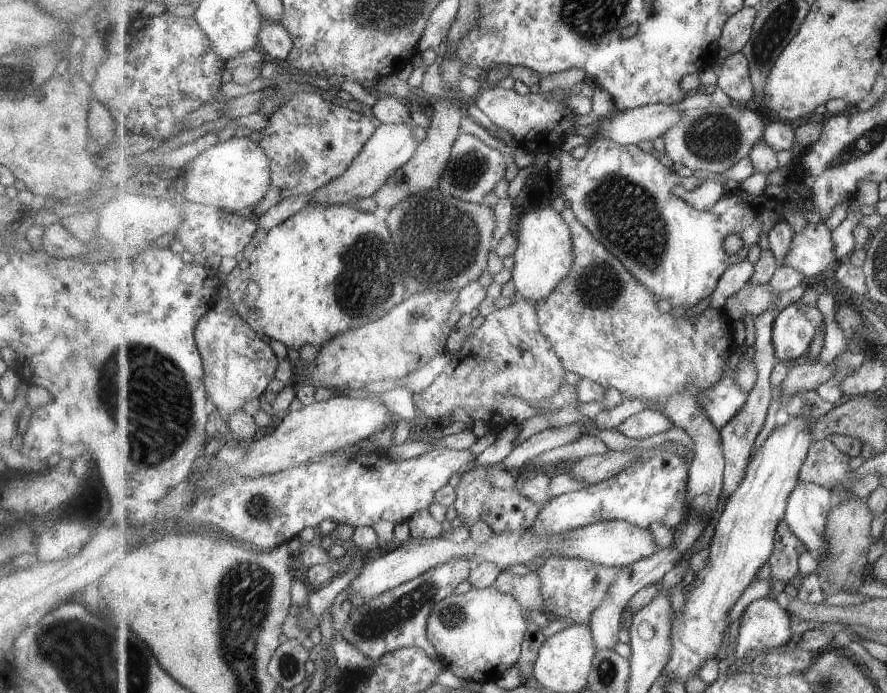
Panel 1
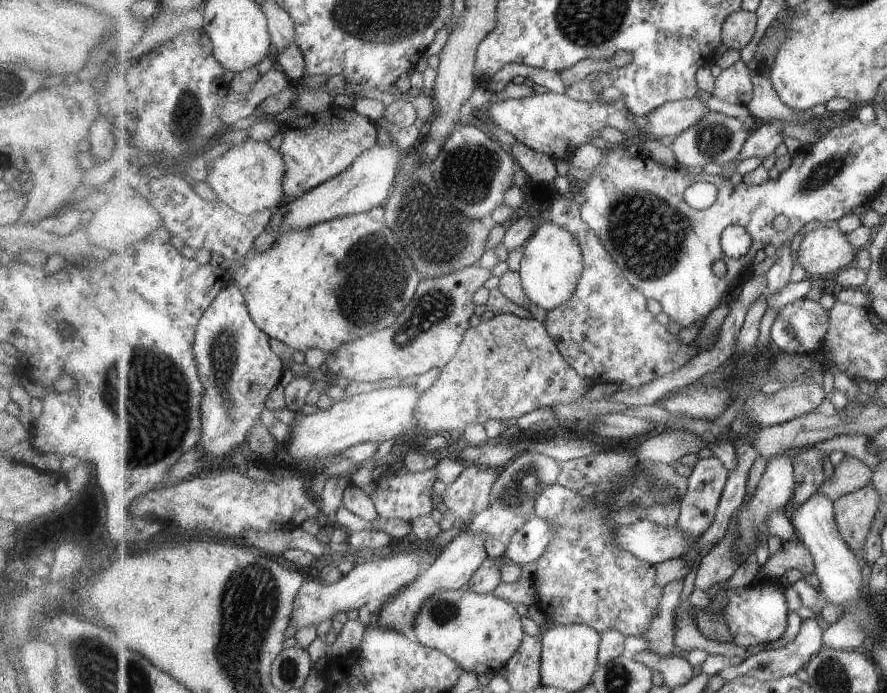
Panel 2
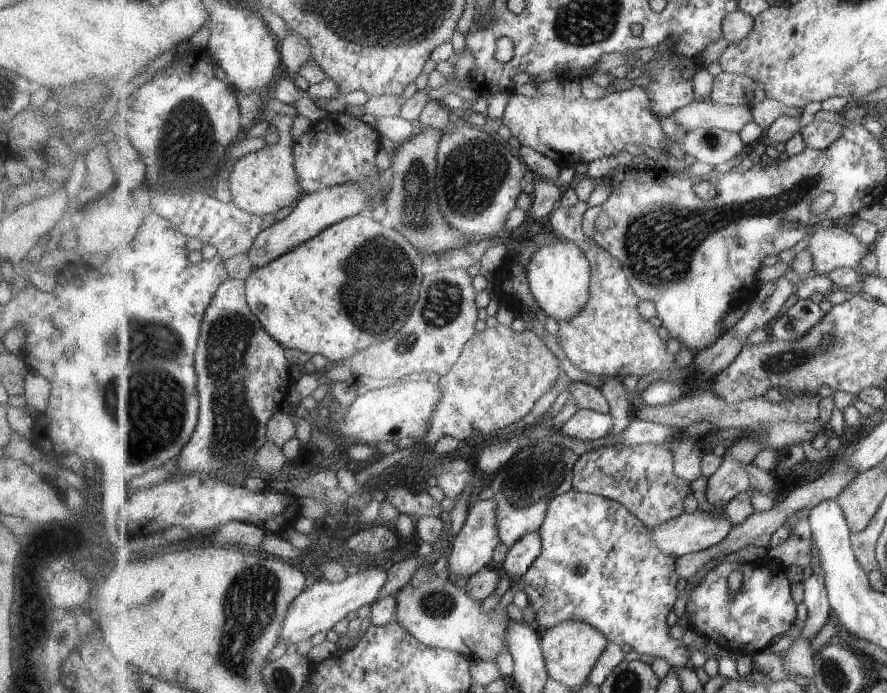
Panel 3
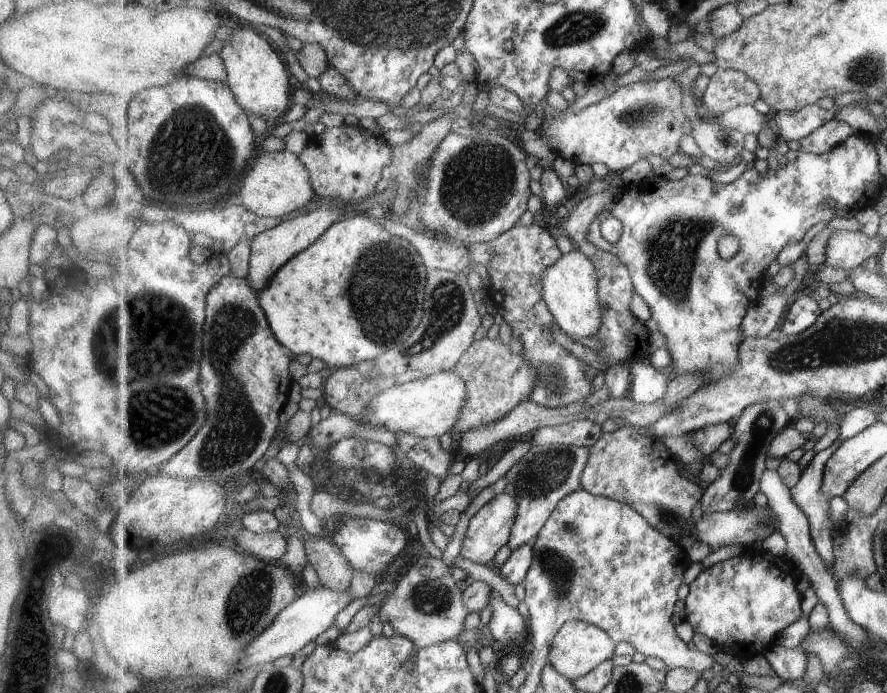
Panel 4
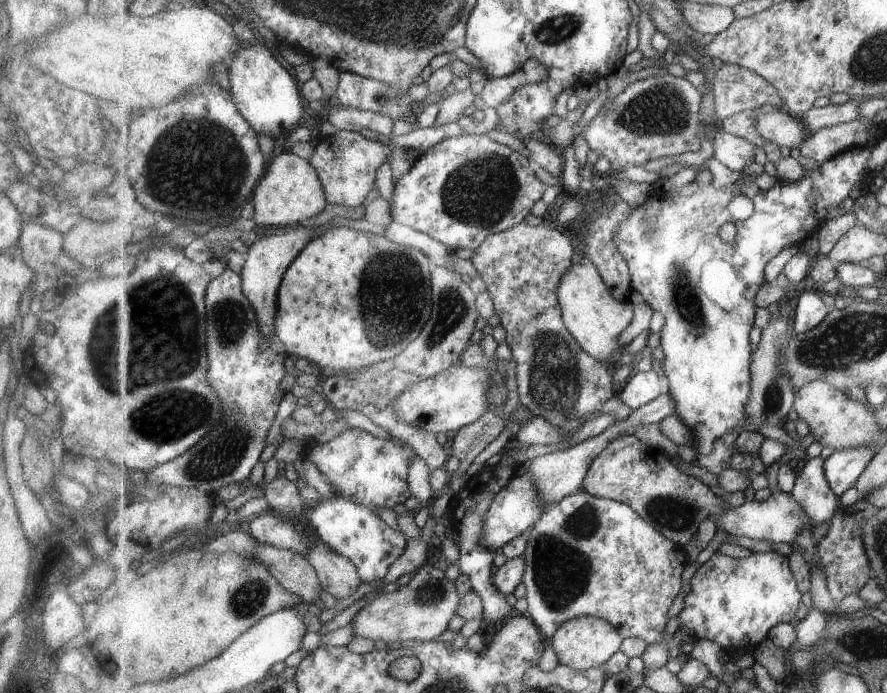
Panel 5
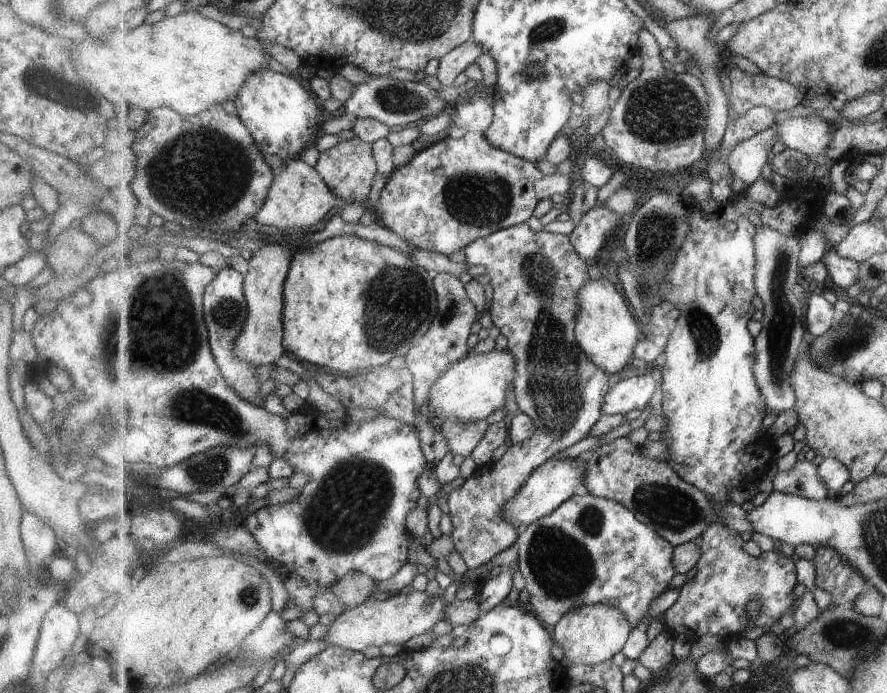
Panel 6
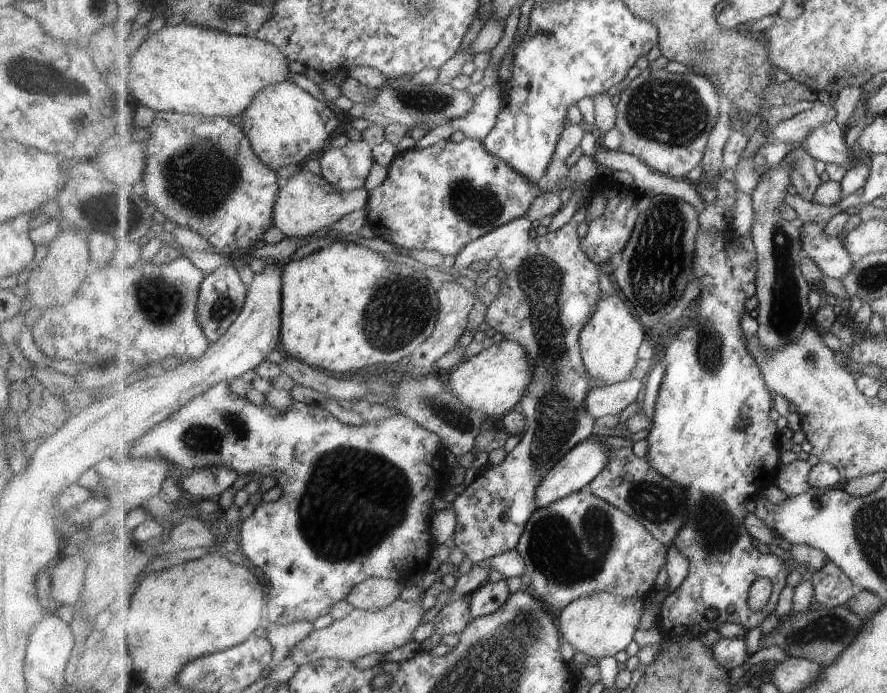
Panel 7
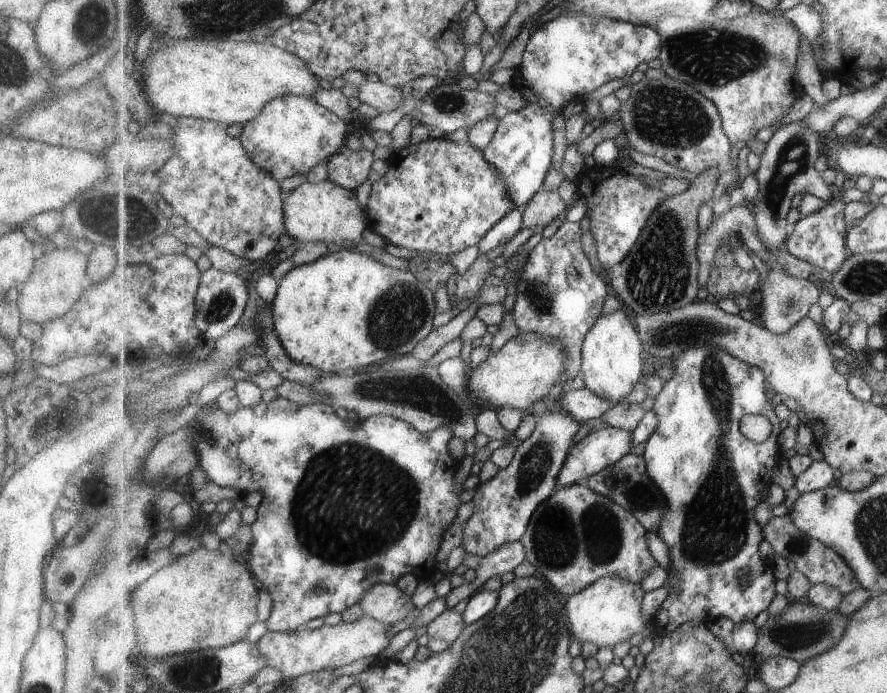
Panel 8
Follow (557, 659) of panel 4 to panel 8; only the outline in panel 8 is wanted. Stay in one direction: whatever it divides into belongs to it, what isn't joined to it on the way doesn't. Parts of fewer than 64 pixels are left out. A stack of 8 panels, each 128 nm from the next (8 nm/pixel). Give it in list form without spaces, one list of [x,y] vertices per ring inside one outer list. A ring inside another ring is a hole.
[[[616,577],[600,579],[595,585],[565,601],[564,612],[567,614],[572,637],[582,644],[590,643],[598,648],[613,649],[617,644],[631,640],[635,634],[650,636],[642,614],[646,598],[647,594],[639,584]]]

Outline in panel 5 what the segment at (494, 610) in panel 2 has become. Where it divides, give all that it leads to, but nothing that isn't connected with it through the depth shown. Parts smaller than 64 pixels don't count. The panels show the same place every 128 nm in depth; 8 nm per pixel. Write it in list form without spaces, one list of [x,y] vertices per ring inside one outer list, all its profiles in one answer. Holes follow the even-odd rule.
[[[428,562],[405,586],[369,600],[354,619],[355,635],[373,641],[383,639],[385,642],[389,640],[400,640],[402,643],[414,640],[433,641],[433,638],[437,638],[439,634],[449,631],[449,624],[457,615],[461,603],[462,599],[457,594],[453,570],[443,572]]]

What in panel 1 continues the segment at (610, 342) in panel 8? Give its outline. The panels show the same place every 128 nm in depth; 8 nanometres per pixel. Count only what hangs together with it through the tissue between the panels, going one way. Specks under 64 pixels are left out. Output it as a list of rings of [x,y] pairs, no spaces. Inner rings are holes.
[[[539,205],[538,208],[534,211],[527,210],[520,219],[519,248],[513,255],[515,267],[512,269],[511,277],[516,293],[534,304],[547,300],[575,266],[574,239],[566,219],[551,205]]]

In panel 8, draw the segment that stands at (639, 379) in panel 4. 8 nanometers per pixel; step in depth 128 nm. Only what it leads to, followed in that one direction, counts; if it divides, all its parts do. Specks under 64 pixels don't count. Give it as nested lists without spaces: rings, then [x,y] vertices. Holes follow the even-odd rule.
[[[585,387],[582,390],[568,392],[568,396],[565,396],[561,403],[556,403],[555,407],[547,407],[541,400],[530,412],[539,415],[547,409],[558,409],[561,405],[579,423],[589,422],[593,418],[602,418],[613,406],[616,406],[612,401],[602,398],[599,394]]]

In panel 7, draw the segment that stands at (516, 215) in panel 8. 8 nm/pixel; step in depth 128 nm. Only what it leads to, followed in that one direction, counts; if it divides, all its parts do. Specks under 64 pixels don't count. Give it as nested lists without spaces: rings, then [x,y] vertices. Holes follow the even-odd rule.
[[[589,203],[579,208],[561,229],[535,238],[529,236],[530,219],[526,216],[519,218],[471,242],[456,258],[454,268],[463,268],[466,264],[479,260],[499,261],[499,268],[506,273],[506,277],[502,282],[502,292],[488,306],[485,322],[497,333],[501,333],[504,339],[521,343],[530,356],[530,362],[534,363],[534,380],[519,404],[519,410],[528,421],[528,430],[501,464],[489,466],[453,500],[452,508],[457,519],[453,537],[465,558],[473,562],[517,549],[520,539],[526,534],[528,523],[538,509],[539,484],[563,456],[580,443],[586,442],[595,430],[595,418],[587,411],[586,406],[593,378],[585,367],[580,350],[580,333],[594,316],[599,298],[602,298],[599,290],[600,268],[582,250],[582,239],[577,234],[577,226],[587,220],[587,210]]]

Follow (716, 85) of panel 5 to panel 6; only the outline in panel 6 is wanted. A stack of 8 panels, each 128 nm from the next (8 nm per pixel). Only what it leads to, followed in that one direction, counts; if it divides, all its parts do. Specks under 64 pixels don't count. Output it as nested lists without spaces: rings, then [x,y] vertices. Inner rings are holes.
[[[726,68],[731,81],[730,107],[738,116],[754,107],[768,107],[775,112],[797,108],[804,95],[789,82],[768,75],[748,74],[739,68]]]

